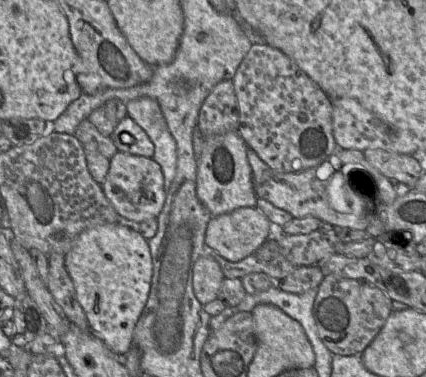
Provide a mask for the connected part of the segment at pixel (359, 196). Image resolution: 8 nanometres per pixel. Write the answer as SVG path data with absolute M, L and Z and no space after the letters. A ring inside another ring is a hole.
M338 147L320 164L294 173L281 173L273 170L250 148L247 149L247 160L252 171L253 187L257 198L287 211L293 218L313 216L334 227L365 230L368 211L374 212L376 204L391 204L400 194L389 179L366 160L363 151L357 149ZM347 163L361 164L369 170L375 176L375 191L353 189L345 181L341 171L341 167Z

